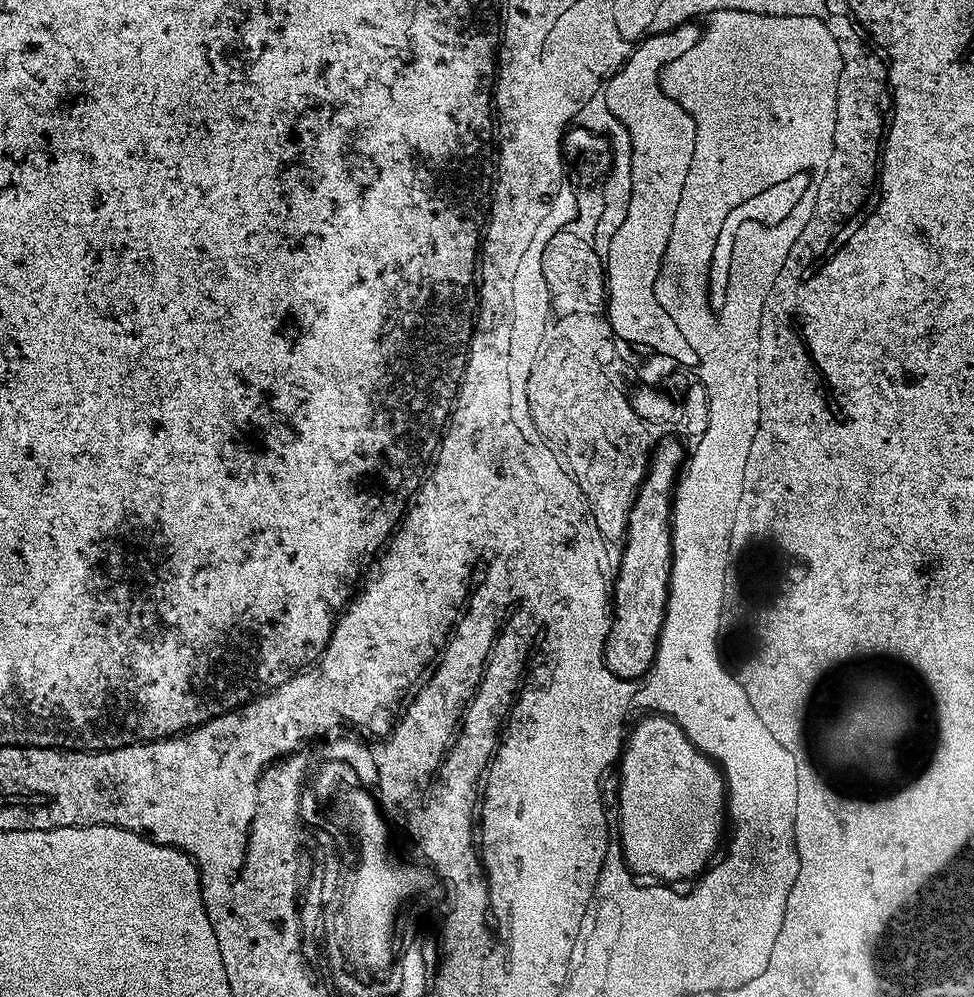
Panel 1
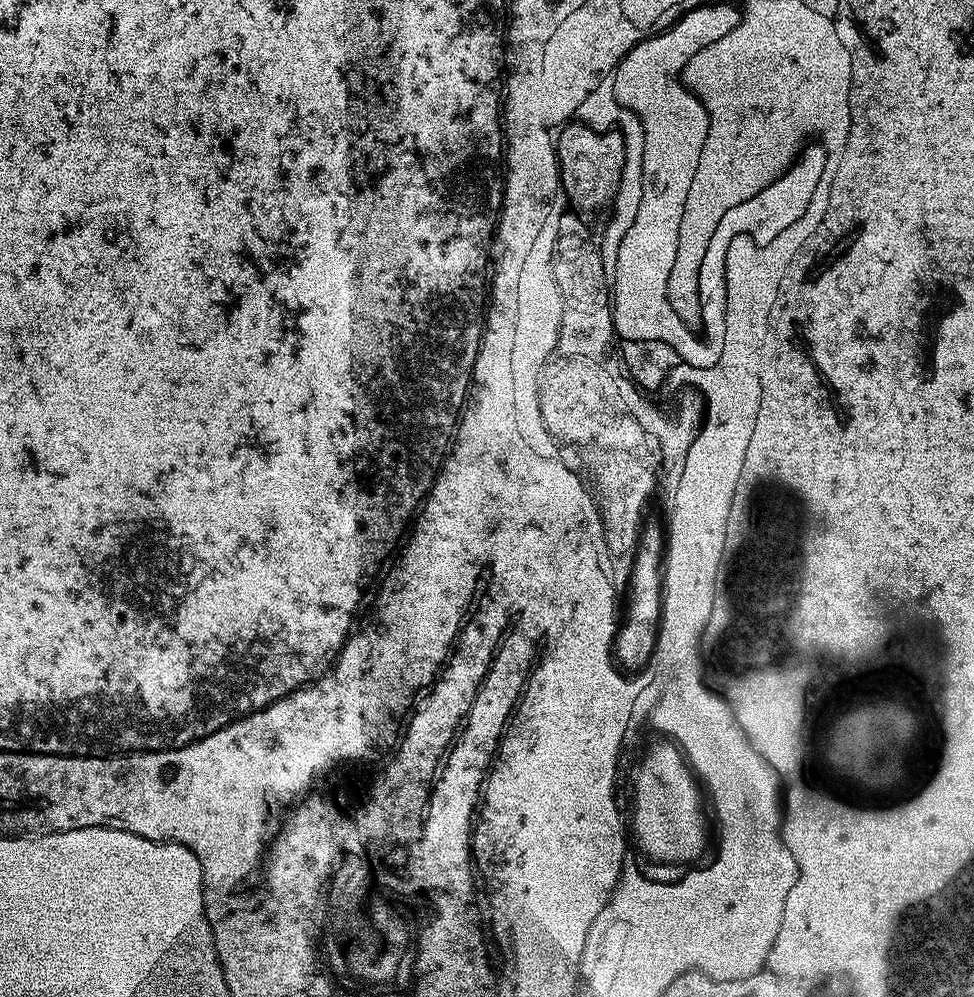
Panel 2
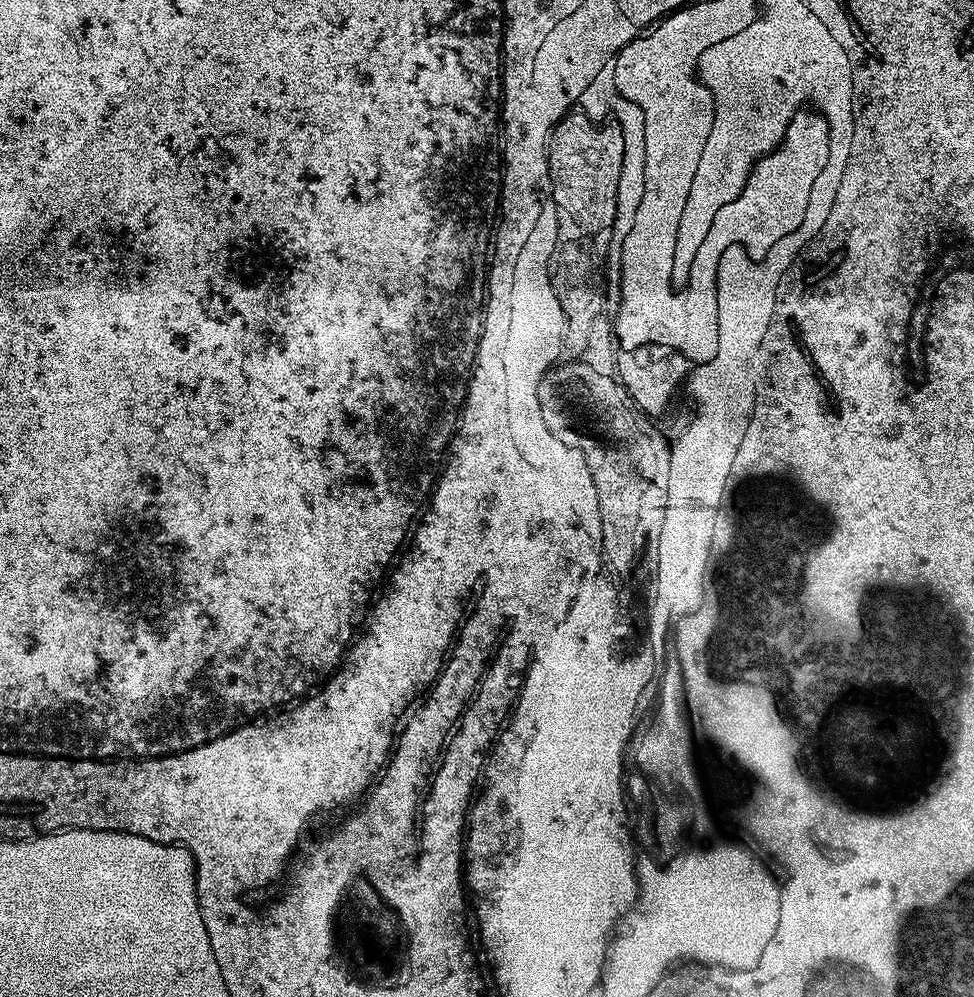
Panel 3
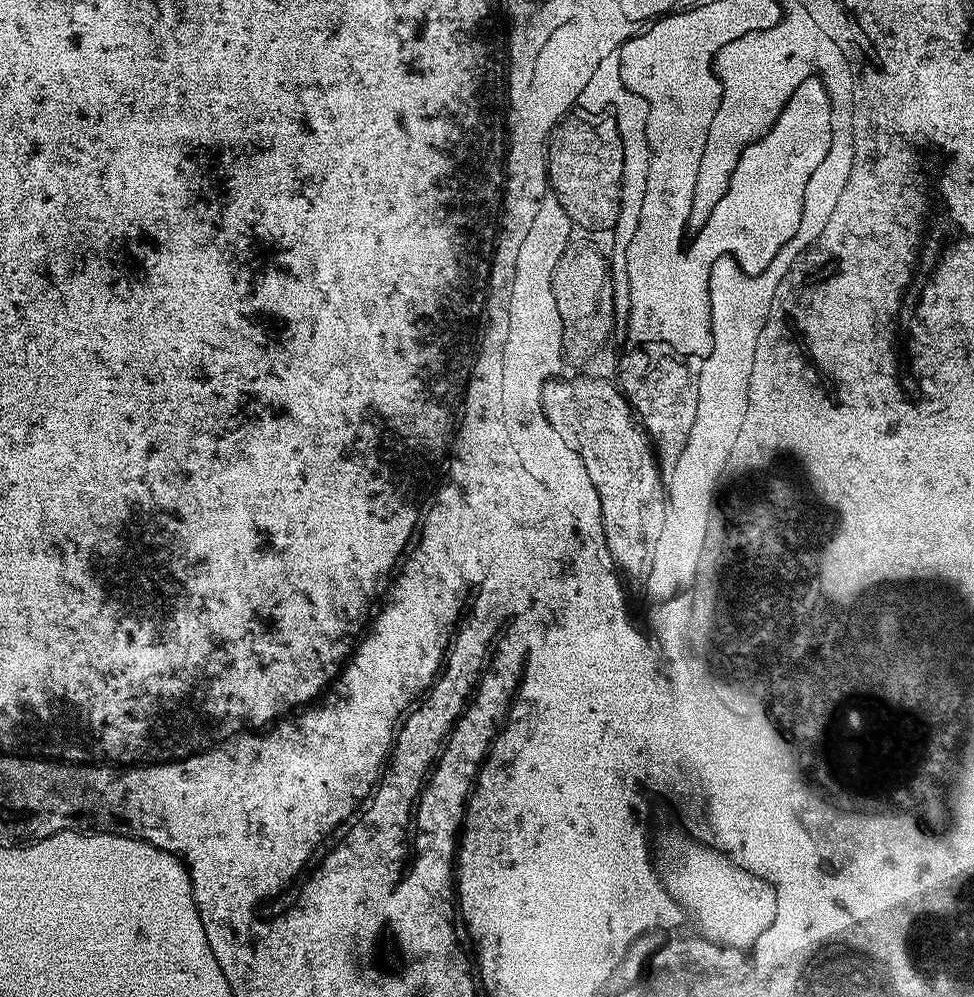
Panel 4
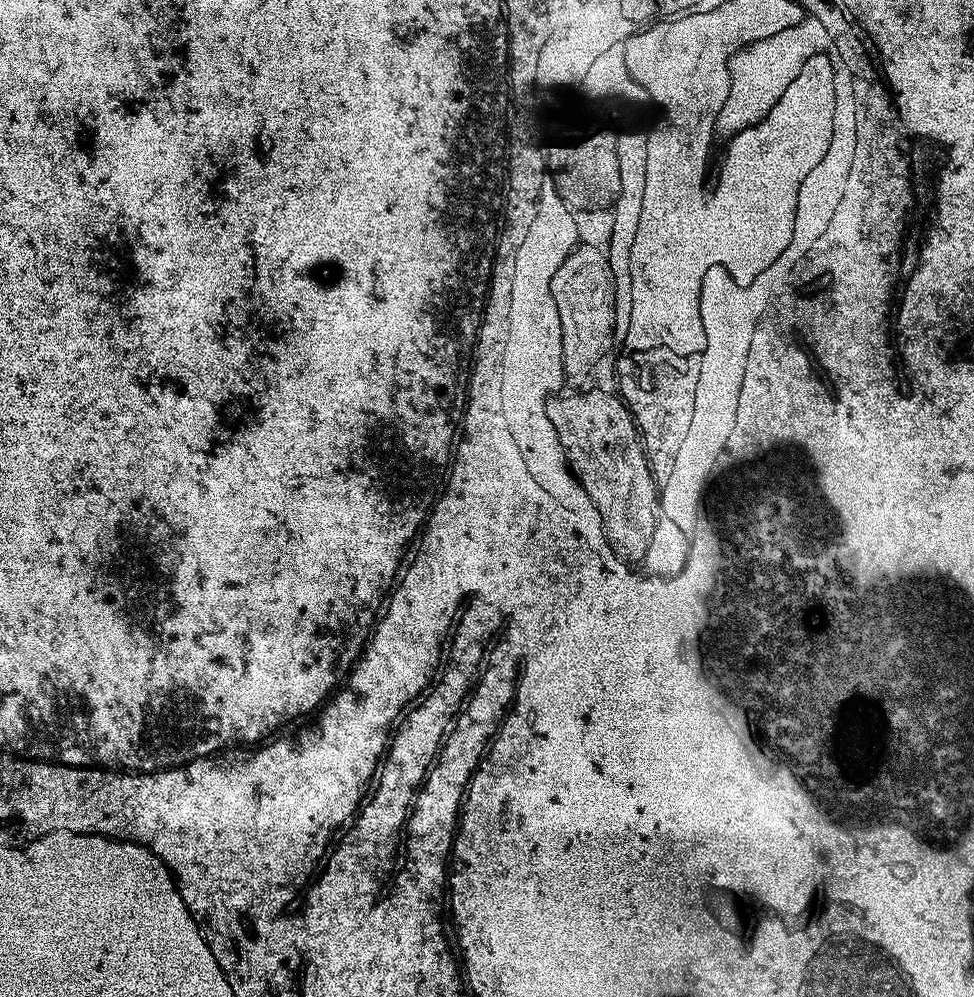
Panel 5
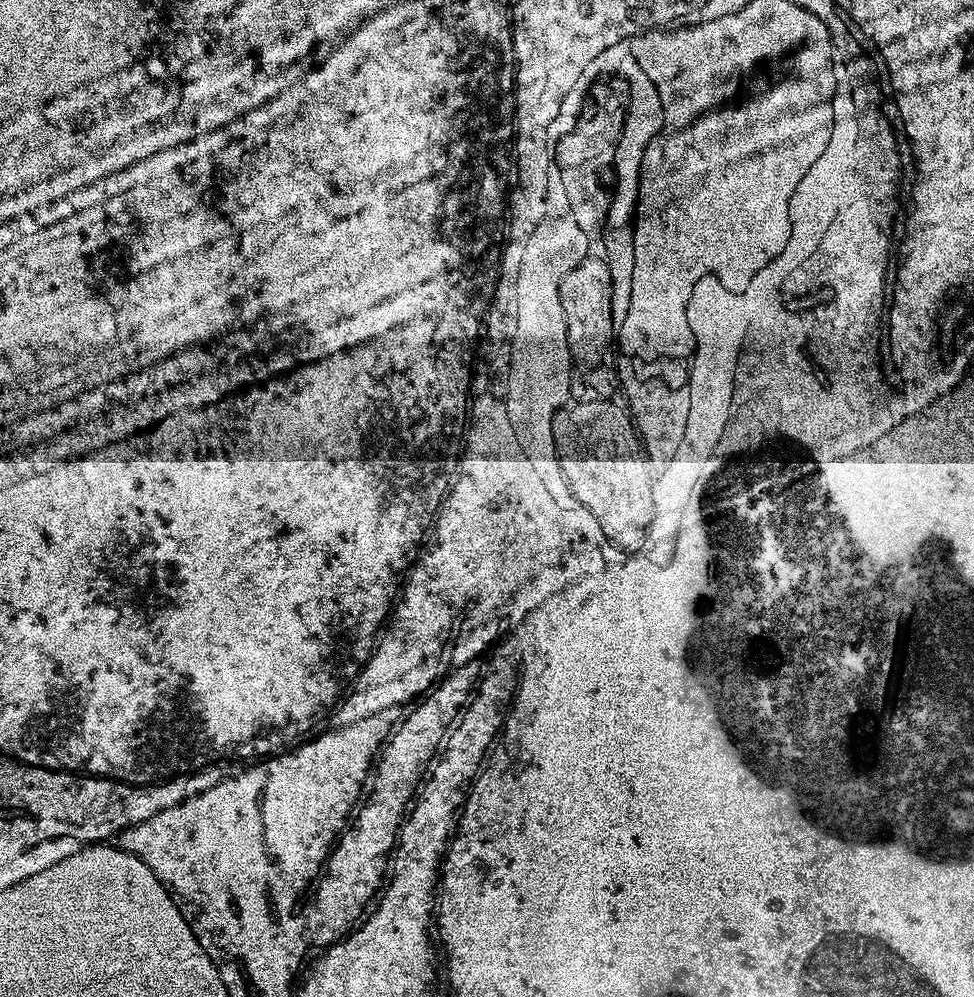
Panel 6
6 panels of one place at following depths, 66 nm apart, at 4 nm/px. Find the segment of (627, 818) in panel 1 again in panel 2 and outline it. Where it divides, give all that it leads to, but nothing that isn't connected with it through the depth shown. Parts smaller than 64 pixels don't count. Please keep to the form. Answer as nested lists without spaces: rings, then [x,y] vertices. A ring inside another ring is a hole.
[[[656,748],[656,753],[648,756],[648,765],[635,773],[634,790],[640,795],[640,844],[645,844],[650,854],[658,854],[662,862],[691,862],[703,852],[706,834],[702,830],[701,792],[683,756],[672,753],[672,748]]]

